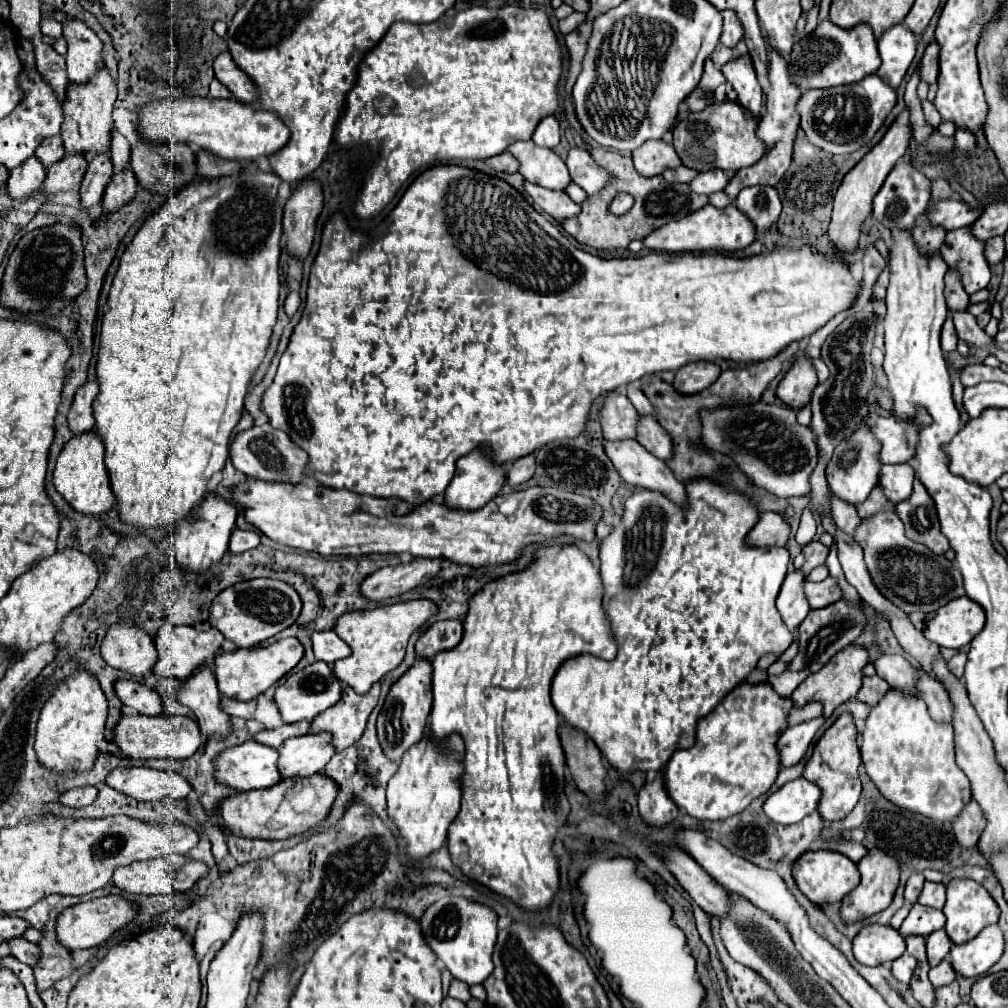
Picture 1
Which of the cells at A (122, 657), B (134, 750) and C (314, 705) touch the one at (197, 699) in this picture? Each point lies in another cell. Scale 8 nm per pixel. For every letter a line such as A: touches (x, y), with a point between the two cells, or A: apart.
A: apart
B: touches (198, 726)
C: apart

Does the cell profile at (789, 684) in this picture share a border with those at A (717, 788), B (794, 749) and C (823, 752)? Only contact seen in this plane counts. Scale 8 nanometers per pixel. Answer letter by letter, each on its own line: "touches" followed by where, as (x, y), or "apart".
A: touches (776, 691)
B: apart
C: apart

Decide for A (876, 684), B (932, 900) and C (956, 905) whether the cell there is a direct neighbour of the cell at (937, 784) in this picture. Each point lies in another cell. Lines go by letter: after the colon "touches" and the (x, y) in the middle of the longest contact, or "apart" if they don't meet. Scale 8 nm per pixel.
A: touches (881, 698)
B: apart
C: apart

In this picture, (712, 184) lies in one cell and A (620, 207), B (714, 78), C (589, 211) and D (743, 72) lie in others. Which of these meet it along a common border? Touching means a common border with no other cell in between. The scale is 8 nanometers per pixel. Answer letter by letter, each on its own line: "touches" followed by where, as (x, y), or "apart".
A: apart
B: apart
C: touches (696, 192)
D: apart

